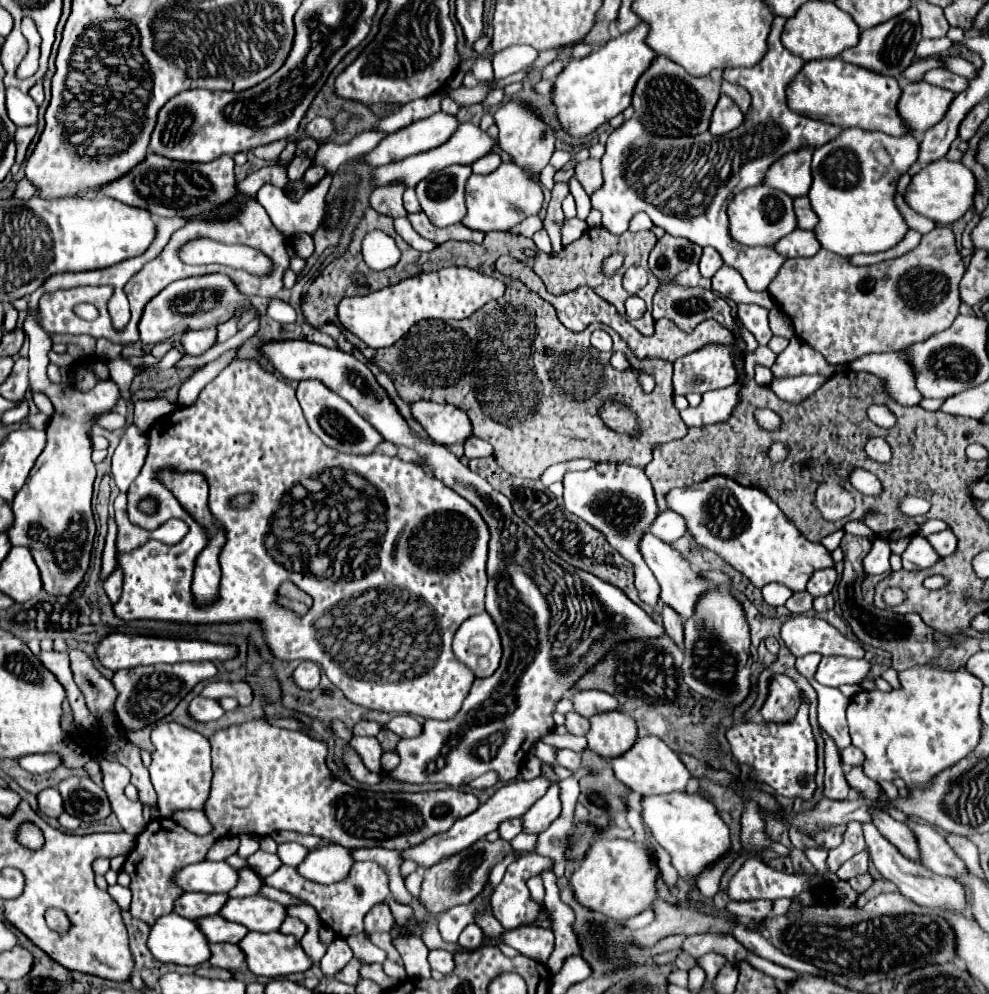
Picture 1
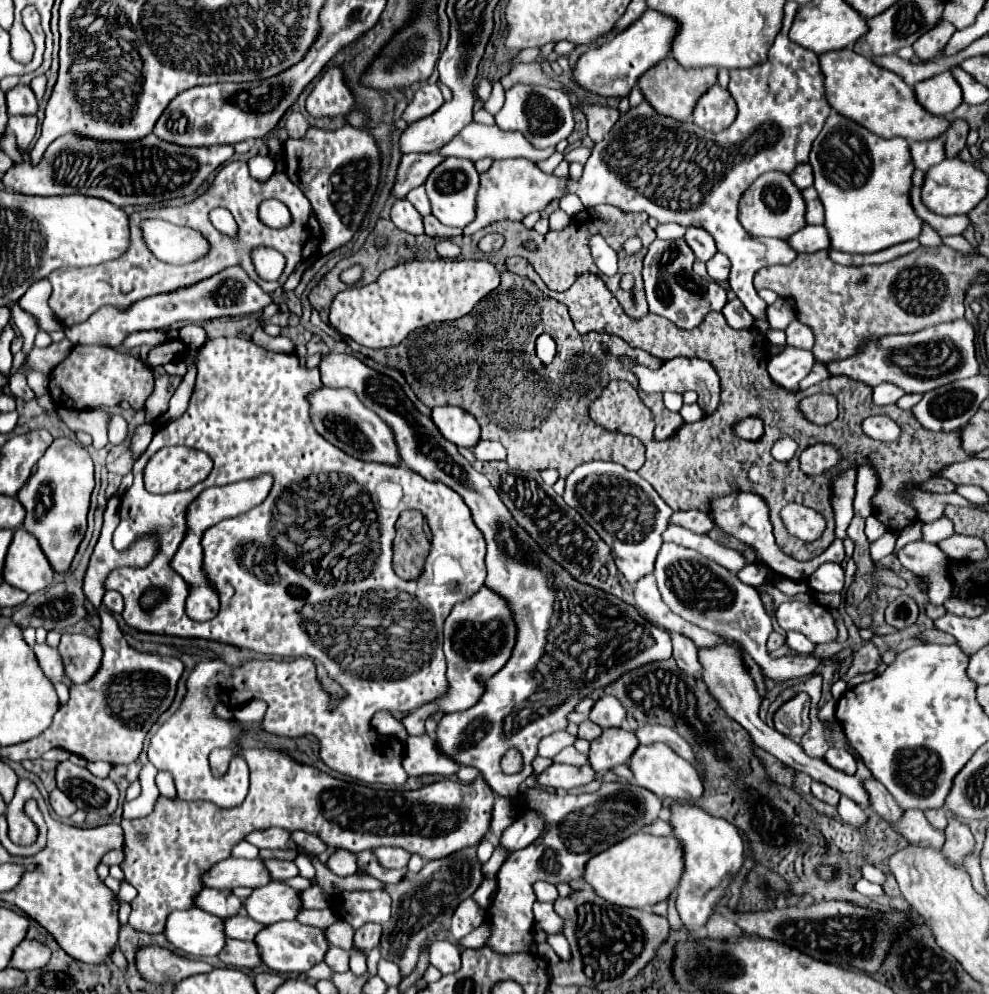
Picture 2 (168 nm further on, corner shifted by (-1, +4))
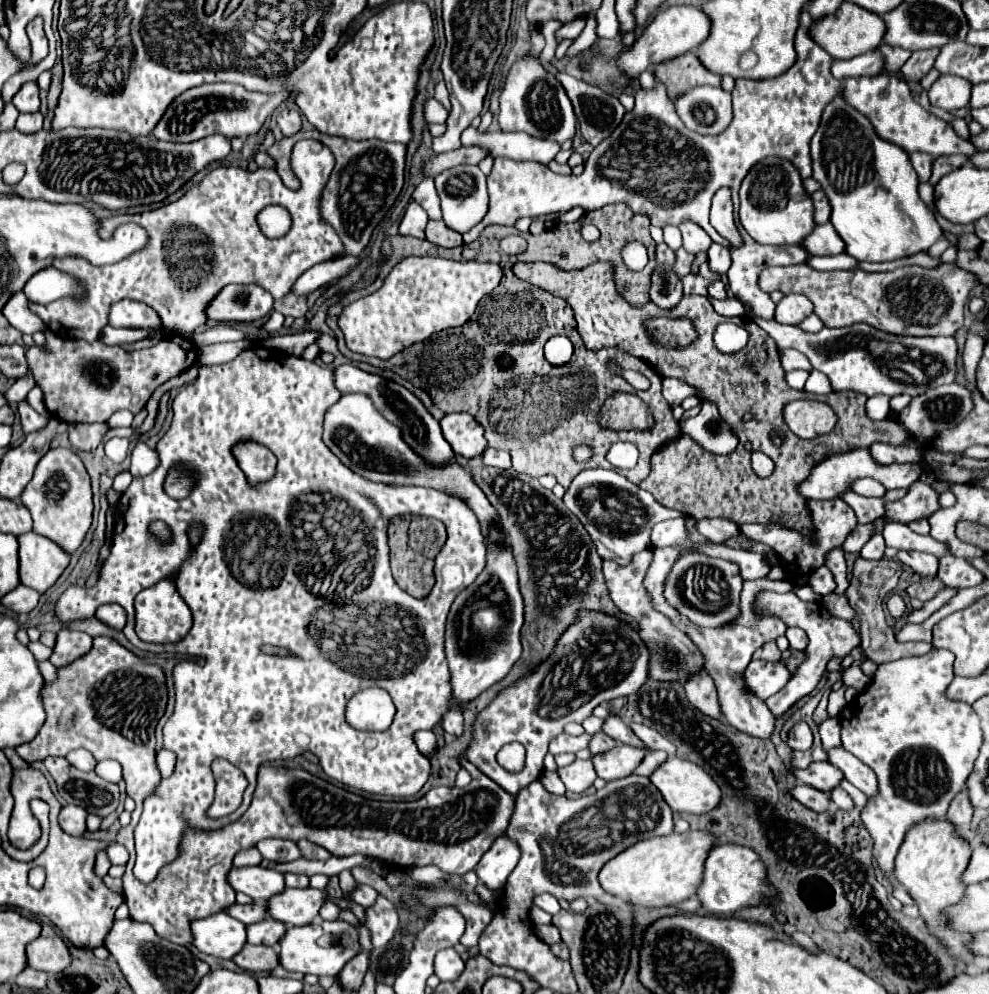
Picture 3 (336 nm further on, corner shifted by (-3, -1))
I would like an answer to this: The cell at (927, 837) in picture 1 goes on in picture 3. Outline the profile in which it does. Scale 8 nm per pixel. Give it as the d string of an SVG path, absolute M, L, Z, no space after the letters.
M833 748L827 754L829 754L829 762L833 762L837 768L841 768L843 776L853 786L857 786L867 798L873 798L879 792L875 772L871 768L867 768L859 758L855 758L853 754L849 754L843 748Z

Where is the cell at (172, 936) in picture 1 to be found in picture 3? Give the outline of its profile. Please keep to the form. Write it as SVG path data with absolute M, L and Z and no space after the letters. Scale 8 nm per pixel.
M219 912L209 918L191 922L193 946L209 956L229 960L245 944L245 924Z

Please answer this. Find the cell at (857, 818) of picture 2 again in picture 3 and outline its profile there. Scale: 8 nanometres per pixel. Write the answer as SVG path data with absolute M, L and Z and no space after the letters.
M835 788L831 792L831 800L835 802L835 806L839 810L853 810L853 800L849 798L849 794L843 790L843 788Z

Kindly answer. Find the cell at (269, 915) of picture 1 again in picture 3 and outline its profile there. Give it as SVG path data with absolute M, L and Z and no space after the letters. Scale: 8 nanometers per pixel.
M285 888L283 894L275 894L275 898L267 900L267 914L283 922L287 928L309 924L317 914L321 904L325 902L323 890L313 888Z

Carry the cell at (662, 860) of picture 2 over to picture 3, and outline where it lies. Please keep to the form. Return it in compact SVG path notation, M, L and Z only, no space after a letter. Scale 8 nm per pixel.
M685 832L657 836L623 850L603 866L599 872L599 882L605 892L617 896L635 906L673 906L695 894L701 884L703 860L707 850L717 842L707 832Z

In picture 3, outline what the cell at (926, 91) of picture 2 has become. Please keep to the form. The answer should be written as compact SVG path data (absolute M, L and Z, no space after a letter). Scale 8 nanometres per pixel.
M939 76L939 80L929 88L929 102L947 112L955 112L969 104L971 82L959 76Z

